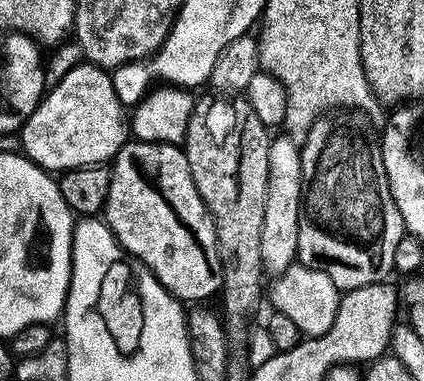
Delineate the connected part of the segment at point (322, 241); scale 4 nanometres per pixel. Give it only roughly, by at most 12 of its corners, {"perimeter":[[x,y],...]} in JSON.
{"perimeter":[[353,109],[301,140],[297,262],[383,282],[407,234],[379,132]]}

